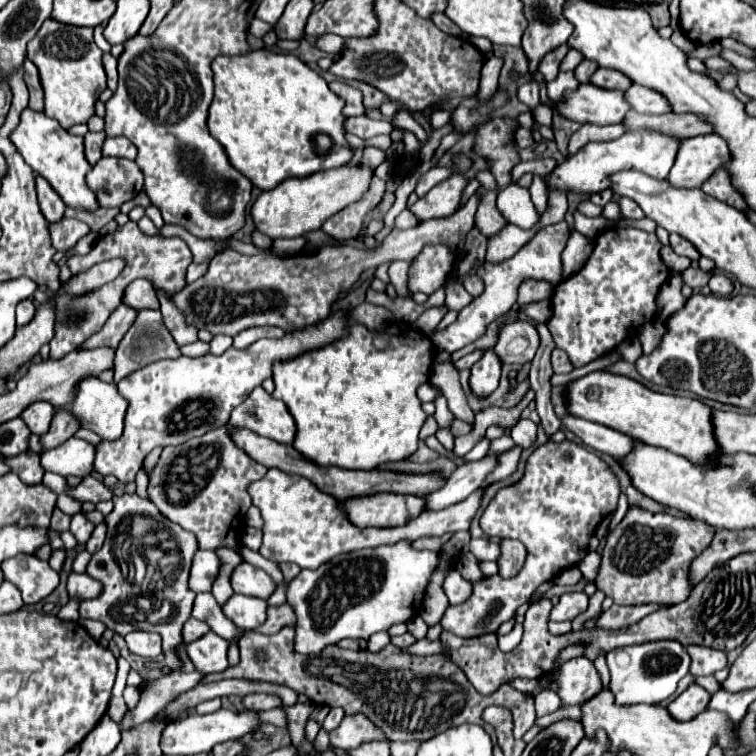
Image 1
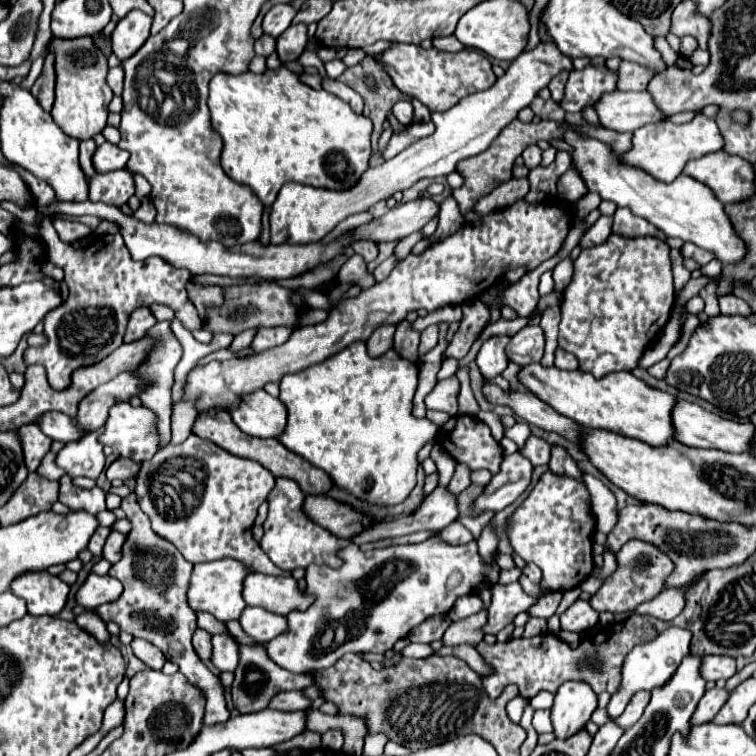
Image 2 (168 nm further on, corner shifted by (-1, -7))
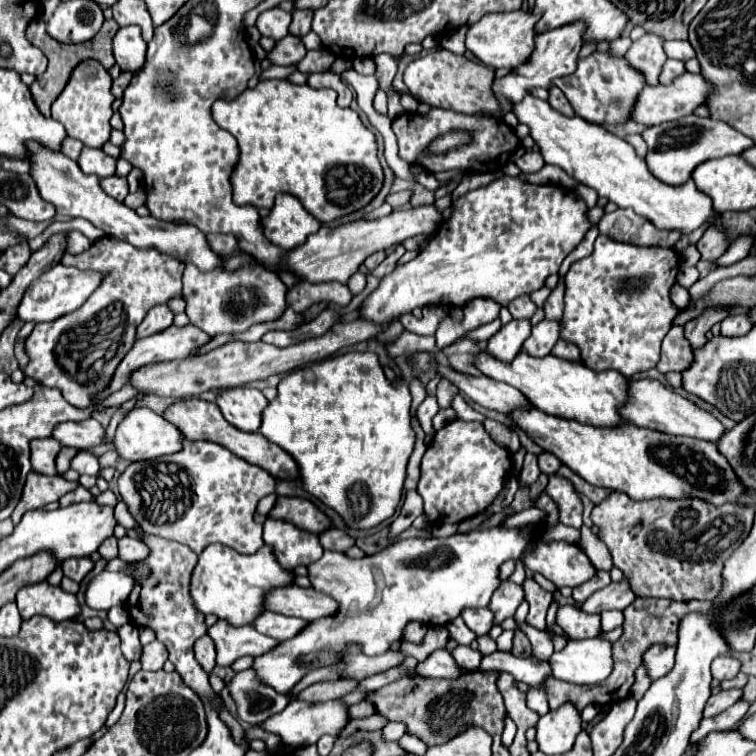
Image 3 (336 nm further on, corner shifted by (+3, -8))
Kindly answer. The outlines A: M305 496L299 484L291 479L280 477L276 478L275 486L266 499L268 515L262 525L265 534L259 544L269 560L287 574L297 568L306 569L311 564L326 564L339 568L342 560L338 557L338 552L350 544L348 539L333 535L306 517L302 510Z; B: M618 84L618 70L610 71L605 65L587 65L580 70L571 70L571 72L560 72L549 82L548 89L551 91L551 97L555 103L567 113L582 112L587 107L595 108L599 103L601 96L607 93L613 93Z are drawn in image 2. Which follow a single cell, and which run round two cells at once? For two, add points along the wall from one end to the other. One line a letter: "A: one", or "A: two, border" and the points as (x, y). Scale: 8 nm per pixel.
A: one
B: two, border (569, 72), (563, 97), (559, 104)

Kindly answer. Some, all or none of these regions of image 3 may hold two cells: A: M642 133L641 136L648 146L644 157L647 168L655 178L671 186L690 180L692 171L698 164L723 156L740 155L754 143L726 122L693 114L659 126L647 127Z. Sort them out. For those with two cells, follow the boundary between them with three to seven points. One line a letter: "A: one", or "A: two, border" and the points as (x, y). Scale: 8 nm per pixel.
A: one

